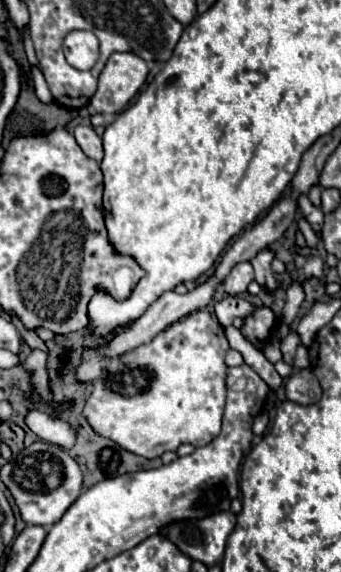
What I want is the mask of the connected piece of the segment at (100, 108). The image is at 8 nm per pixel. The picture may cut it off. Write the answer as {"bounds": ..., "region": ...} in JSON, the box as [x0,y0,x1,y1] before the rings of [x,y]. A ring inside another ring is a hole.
{"bounds":[87,53,147,113],"region":[[[113,53],[98,79],[97,91],[87,109],[97,113],[119,113],[147,79],[147,63],[135,53]]]}

